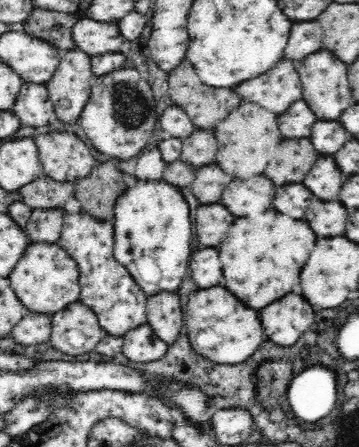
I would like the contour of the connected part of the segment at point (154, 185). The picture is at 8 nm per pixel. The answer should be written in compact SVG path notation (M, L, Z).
M137 179L116 202L112 223L115 236L113 255L128 269L141 291L148 298L158 295L160 290L178 292L192 254L192 220L180 188L164 180Z

